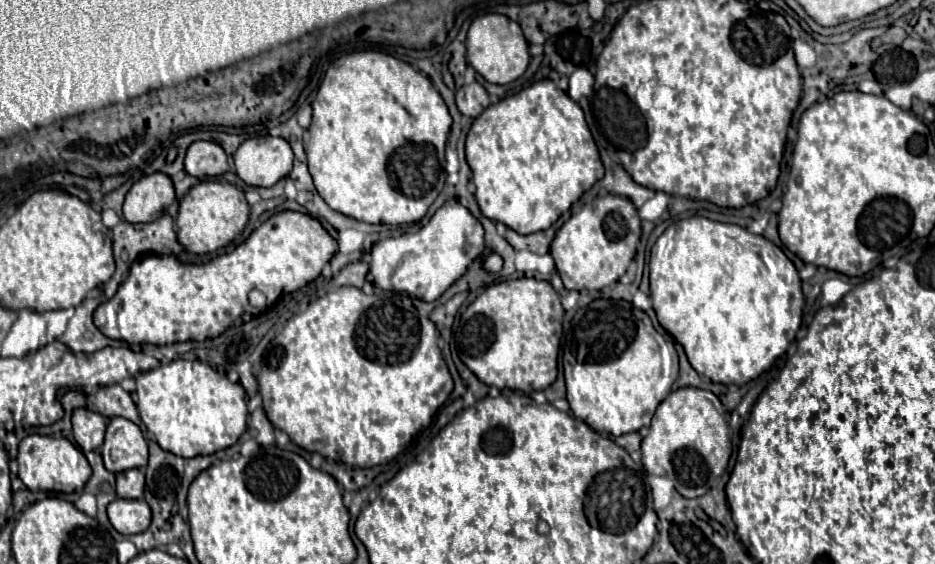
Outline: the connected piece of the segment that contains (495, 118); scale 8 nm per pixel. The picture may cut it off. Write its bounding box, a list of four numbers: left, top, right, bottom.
[466,79,604,235]

